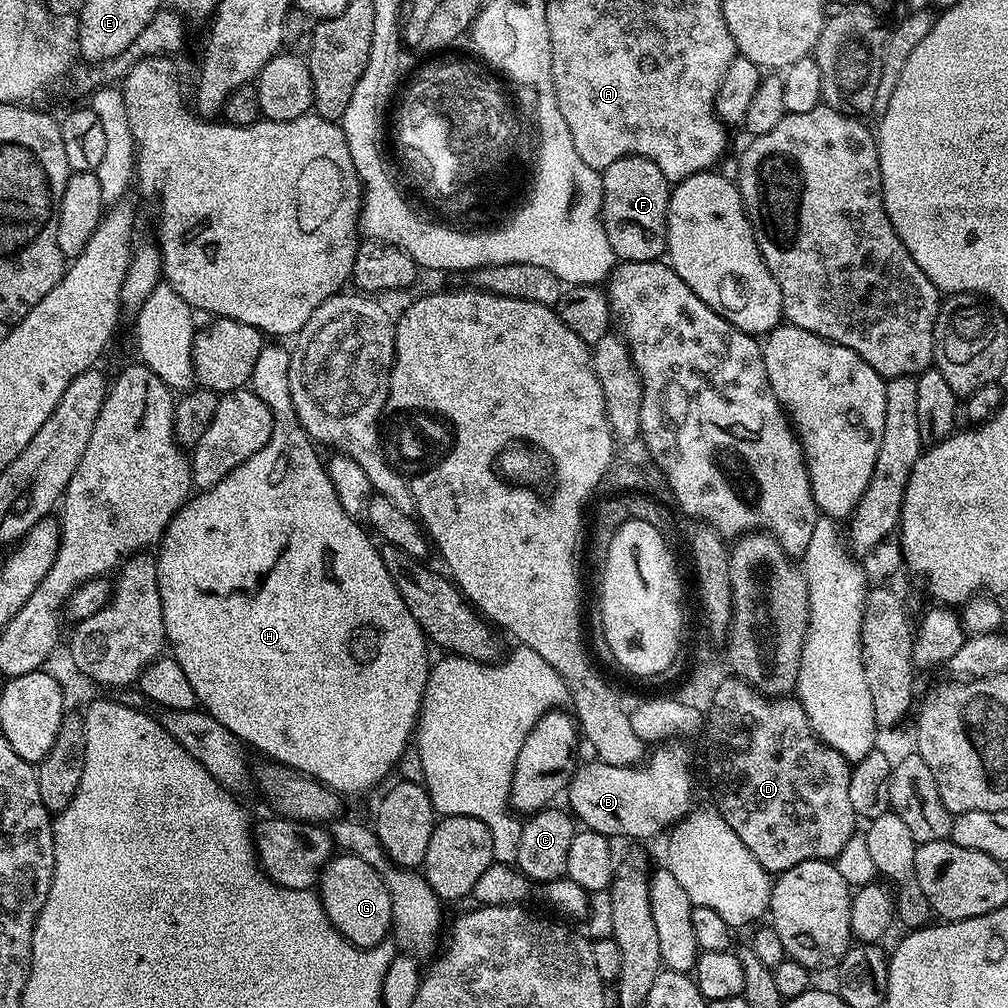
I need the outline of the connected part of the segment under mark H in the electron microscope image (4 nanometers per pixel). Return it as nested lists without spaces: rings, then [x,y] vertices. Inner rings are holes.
[[[264,343],[258,354],[258,362],[254,362],[254,374],[250,381],[251,391],[259,394],[262,402],[272,409],[272,433],[267,448],[258,450],[258,454],[250,454],[250,458],[246,458],[242,466],[230,470],[230,474],[226,474],[218,486],[197,491],[180,507],[160,539],[155,557],[158,594],[162,594],[164,639],[171,656],[178,666],[182,666],[190,687],[194,689],[197,705],[222,722],[222,726],[238,737],[241,744],[249,749],[257,748],[269,761],[284,764],[319,784],[325,784],[341,797],[360,796],[378,787],[391,774],[392,767],[403,758],[404,751],[407,748],[409,751],[426,694],[430,644],[414,614],[410,614],[406,602],[402,602],[402,594],[398,594],[398,586],[394,586],[394,578],[390,578],[390,570],[386,570],[386,562],[380,557],[377,541],[364,533],[359,519],[342,510],[342,502],[338,502],[338,494],[334,494],[334,482],[330,482],[325,461],[322,456],[320,460],[315,452],[317,449],[310,446],[308,435],[301,429],[294,402],[290,398],[288,379],[292,353],[280,344],[283,343]]]

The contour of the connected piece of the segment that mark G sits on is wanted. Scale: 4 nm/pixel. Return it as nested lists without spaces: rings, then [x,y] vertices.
[[[333,855],[320,874],[318,895],[333,926],[359,948],[373,948],[392,932],[392,903],[384,877],[362,858]]]

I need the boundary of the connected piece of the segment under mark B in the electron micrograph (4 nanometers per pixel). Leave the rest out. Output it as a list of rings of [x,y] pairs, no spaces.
[[[680,742],[661,743],[657,747],[660,749],[639,766],[581,763],[566,789],[567,807],[587,831],[609,838],[629,836],[632,840],[648,840],[663,828],[671,829],[688,815],[688,791],[692,788],[688,752],[676,743]]]

